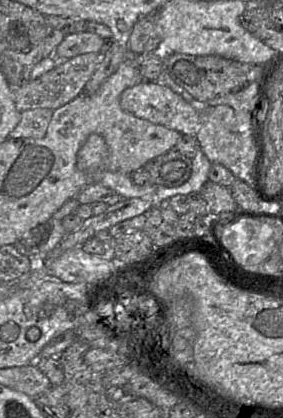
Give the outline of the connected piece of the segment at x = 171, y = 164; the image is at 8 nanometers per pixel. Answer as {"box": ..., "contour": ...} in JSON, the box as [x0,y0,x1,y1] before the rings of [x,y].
{"box":[143,149,192,187],"contour":[[[171,149],[148,161],[143,169],[150,175],[152,185],[178,187],[190,178],[192,159]]]}

